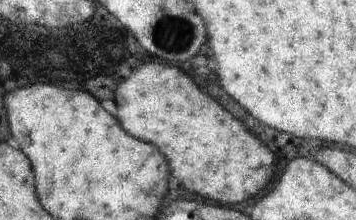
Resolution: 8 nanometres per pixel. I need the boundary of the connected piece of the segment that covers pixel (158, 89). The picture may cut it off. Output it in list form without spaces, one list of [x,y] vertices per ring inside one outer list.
[[[143,63],[135,67],[129,79],[121,81],[117,87],[117,103],[139,103],[119,107],[119,117],[123,119],[125,127],[135,137],[151,141],[151,145],[159,147],[159,151],[167,159],[171,175],[179,179],[185,189],[195,191],[201,197],[207,197],[217,203],[239,203],[253,197],[265,187],[275,163],[271,151],[257,137],[253,137],[235,117],[231,117],[217,101],[213,101],[207,93],[199,91],[193,79],[187,77],[183,71],[163,63]]]

